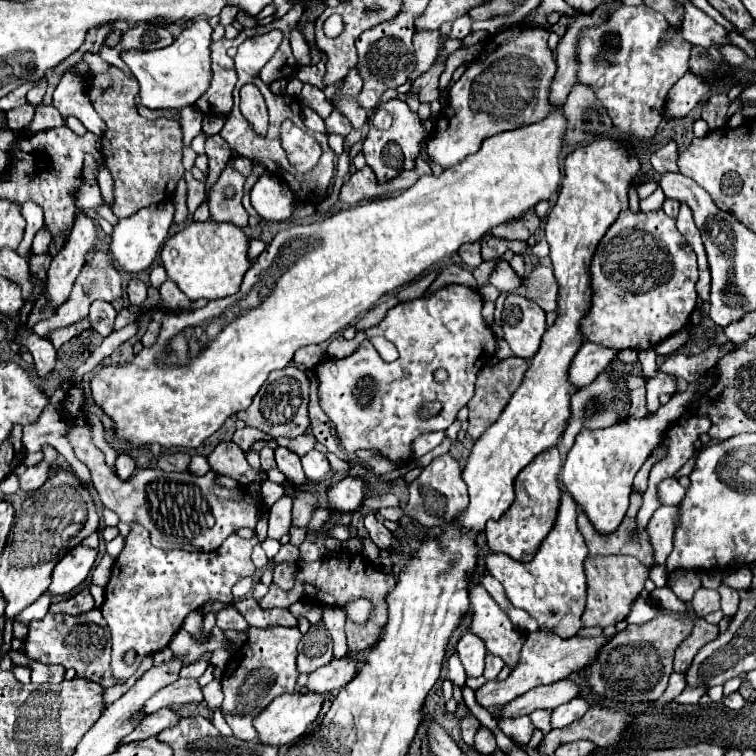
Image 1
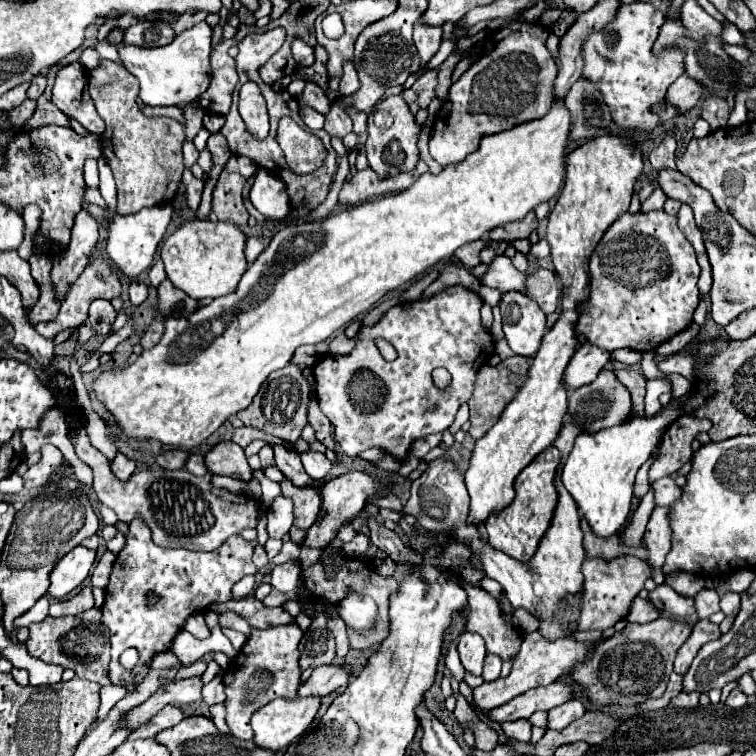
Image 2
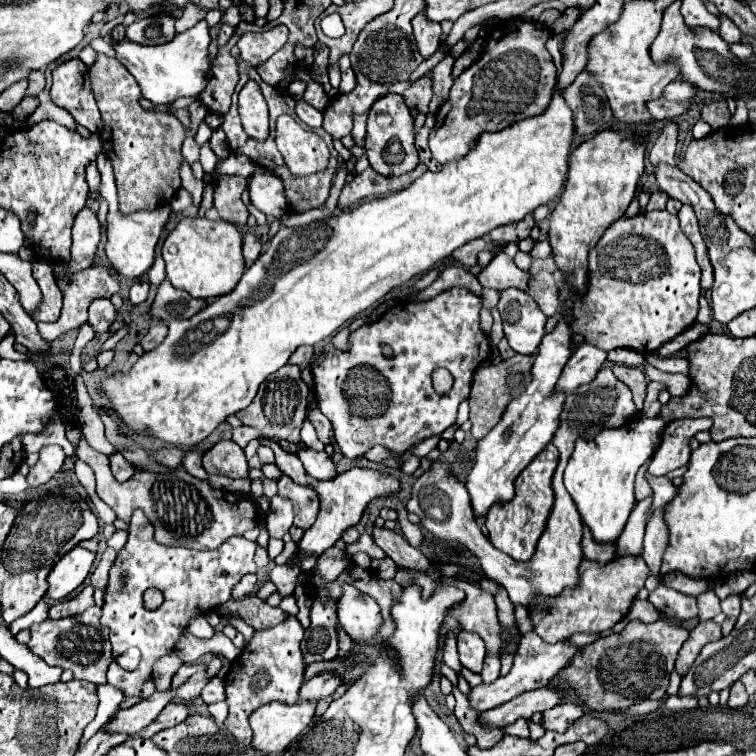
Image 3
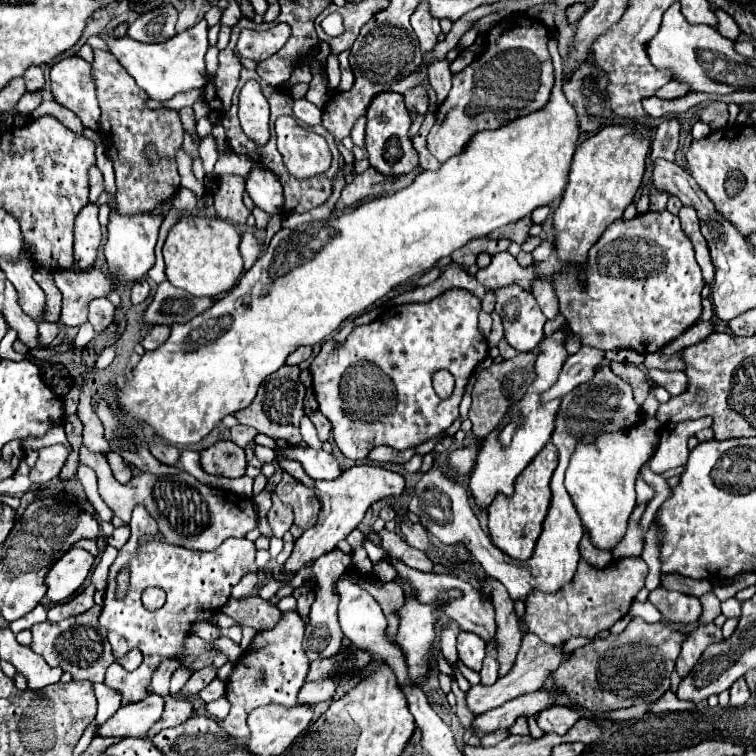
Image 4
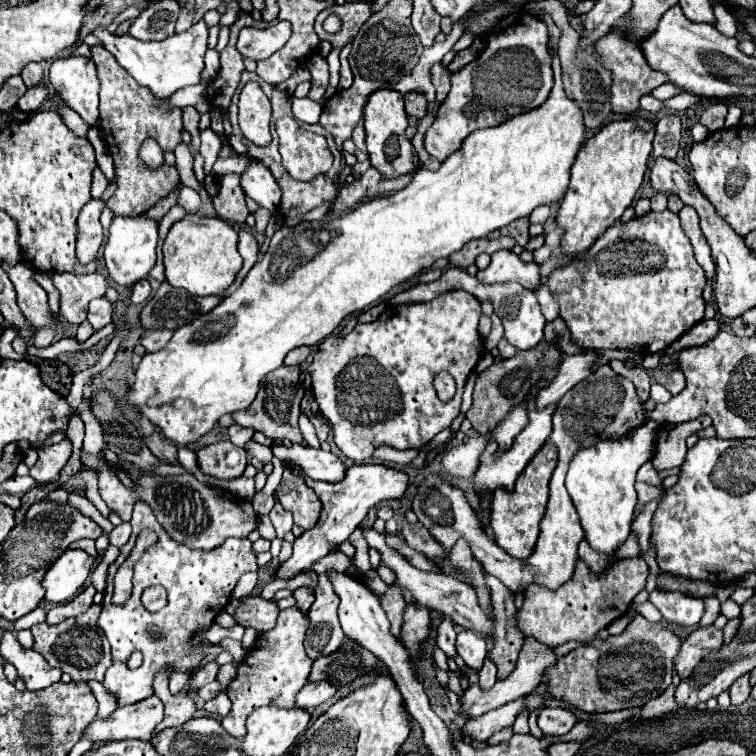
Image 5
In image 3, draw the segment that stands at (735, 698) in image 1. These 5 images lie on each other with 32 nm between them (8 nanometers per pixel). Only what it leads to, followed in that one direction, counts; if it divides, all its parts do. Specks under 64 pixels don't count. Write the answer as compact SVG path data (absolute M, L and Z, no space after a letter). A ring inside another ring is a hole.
M738 680L732 690L730 690L730 698L728 698L728 706L730 708L742 708L748 702L748 694L744 690L744 684Z

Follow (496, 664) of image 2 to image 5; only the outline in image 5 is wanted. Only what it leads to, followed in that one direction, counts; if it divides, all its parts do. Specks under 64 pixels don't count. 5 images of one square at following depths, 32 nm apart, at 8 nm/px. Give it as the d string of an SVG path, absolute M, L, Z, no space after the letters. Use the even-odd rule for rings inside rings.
M486 658L482 670L478 672L478 676L480 676L480 682L478 684L482 688L492 688L492 684L496 682L496 664L490 658Z

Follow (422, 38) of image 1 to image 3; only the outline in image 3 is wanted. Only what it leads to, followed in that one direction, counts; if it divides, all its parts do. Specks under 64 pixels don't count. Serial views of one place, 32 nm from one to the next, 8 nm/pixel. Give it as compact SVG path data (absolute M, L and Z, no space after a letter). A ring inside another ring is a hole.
M418 14L414 18L414 24L412 26L414 26L414 38L416 38L418 52L422 54L424 60L428 60L440 48L442 28L436 22L428 22L424 14Z

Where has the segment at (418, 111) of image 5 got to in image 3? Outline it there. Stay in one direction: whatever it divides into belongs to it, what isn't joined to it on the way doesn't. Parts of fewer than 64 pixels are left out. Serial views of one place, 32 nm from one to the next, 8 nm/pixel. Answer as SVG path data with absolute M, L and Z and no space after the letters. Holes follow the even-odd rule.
M430 74L422 76L402 96L404 96L408 108L416 106L418 110L428 112L428 104L430 104L430 98L432 98L432 76Z

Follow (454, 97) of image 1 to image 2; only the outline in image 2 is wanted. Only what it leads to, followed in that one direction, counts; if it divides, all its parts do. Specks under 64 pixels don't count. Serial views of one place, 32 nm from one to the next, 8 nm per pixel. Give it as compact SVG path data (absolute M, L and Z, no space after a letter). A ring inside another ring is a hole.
M510 22L494 34L494 42L490 44L484 60L472 62L460 80L452 84L448 102L440 112L446 126L434 126L432 130L430 156L440 166L458 164L478 148L484 136L538 120L546 116L552 106L550 92L558 66L546 42L538 42L534 24Z

